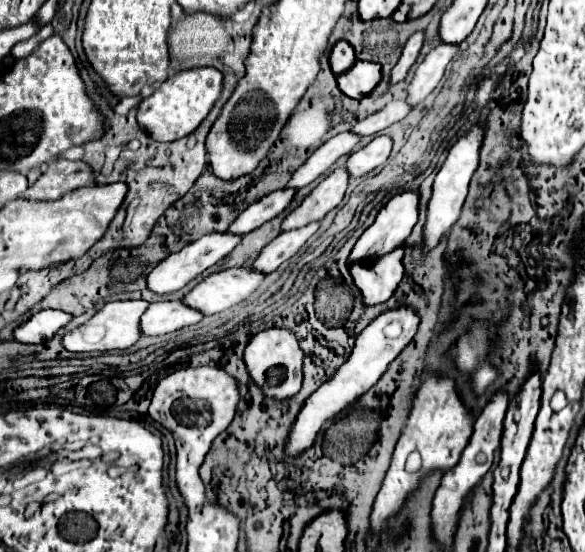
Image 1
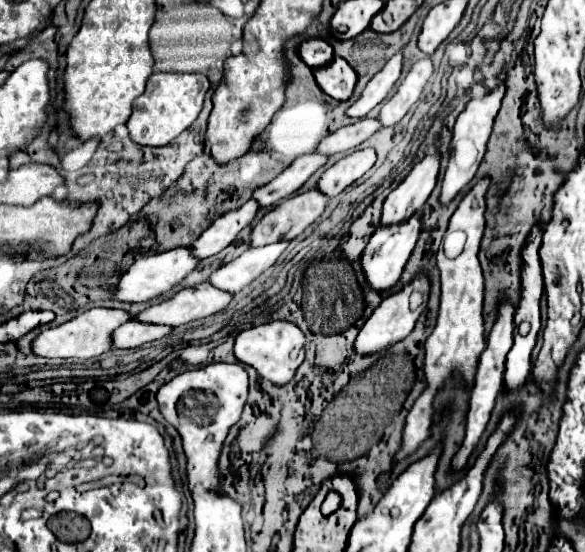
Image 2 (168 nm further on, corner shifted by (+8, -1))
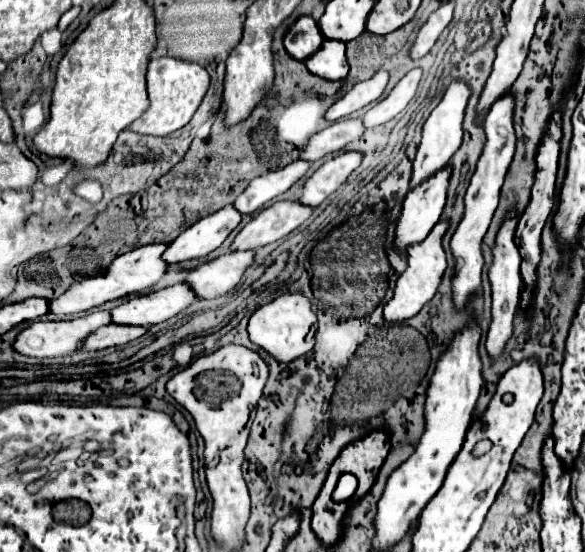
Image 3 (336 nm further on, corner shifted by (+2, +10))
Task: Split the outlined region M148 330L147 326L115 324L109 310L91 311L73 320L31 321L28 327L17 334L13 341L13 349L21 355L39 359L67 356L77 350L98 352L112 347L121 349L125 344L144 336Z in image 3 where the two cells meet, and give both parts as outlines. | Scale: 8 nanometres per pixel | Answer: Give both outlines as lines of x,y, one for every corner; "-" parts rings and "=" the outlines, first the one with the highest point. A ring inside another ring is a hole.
109,310
91,311
89,314
73,318
73,320
37,319
36,321
31,321
28,327
17,334
17,338
13,341
13,349
21,355
33,356
39,359
71,355
83,347
83,343
87,341
88,336
111,322
112,316
=
111,322
88,336
87,341
83,343
83,347
80,350
98,352
112,347
121,349
125,344
133,342
140,336
144,336
148,330
149,327
147,326
133,326

